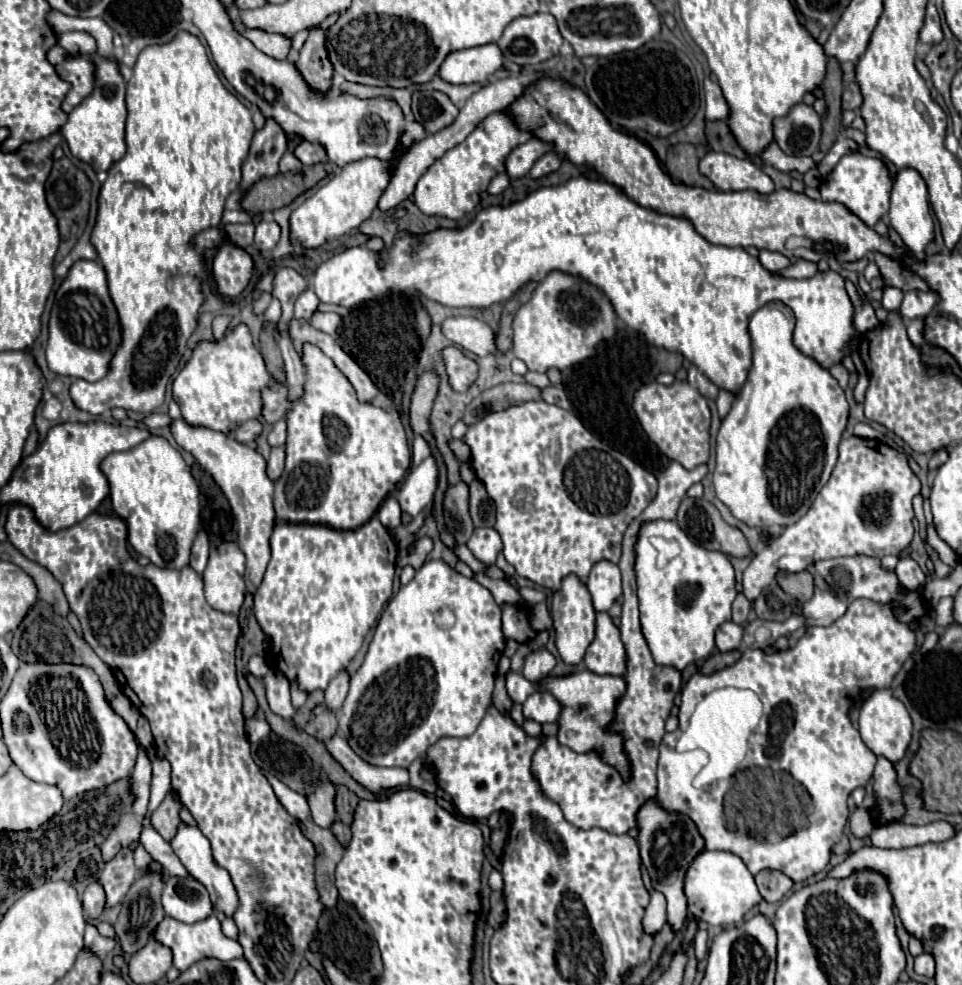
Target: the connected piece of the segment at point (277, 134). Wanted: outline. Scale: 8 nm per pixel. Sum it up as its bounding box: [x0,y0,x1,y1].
[242,118,288,192]

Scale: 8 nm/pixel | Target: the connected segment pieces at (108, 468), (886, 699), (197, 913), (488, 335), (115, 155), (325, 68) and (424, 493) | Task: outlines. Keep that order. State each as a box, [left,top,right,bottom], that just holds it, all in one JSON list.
[[100,436,200,568],[858,690,912,760],[162,878,214,924],[442,318,496,356],[60,56,128,170],[294,26,334,92],[396,458,438,518]]

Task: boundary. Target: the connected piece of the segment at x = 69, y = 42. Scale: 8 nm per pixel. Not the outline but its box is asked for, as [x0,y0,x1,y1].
[58,32,96,56]

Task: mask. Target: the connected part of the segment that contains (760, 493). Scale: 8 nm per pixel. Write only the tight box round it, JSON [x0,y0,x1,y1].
[716,302,848,526]

